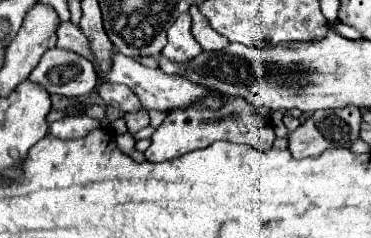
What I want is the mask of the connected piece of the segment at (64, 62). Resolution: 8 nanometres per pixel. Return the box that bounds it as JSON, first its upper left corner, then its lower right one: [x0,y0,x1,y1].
[28,48,98,96]

